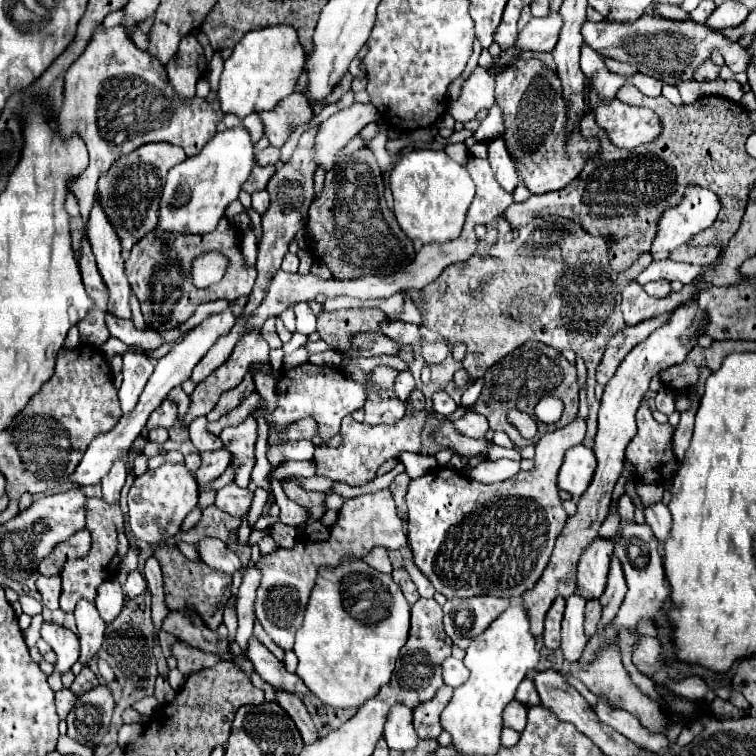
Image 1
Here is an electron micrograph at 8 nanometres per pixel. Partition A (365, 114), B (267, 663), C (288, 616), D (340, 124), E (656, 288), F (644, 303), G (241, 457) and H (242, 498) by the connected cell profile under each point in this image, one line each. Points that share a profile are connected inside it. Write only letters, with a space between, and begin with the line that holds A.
A D
B
C
E
F
G
H

